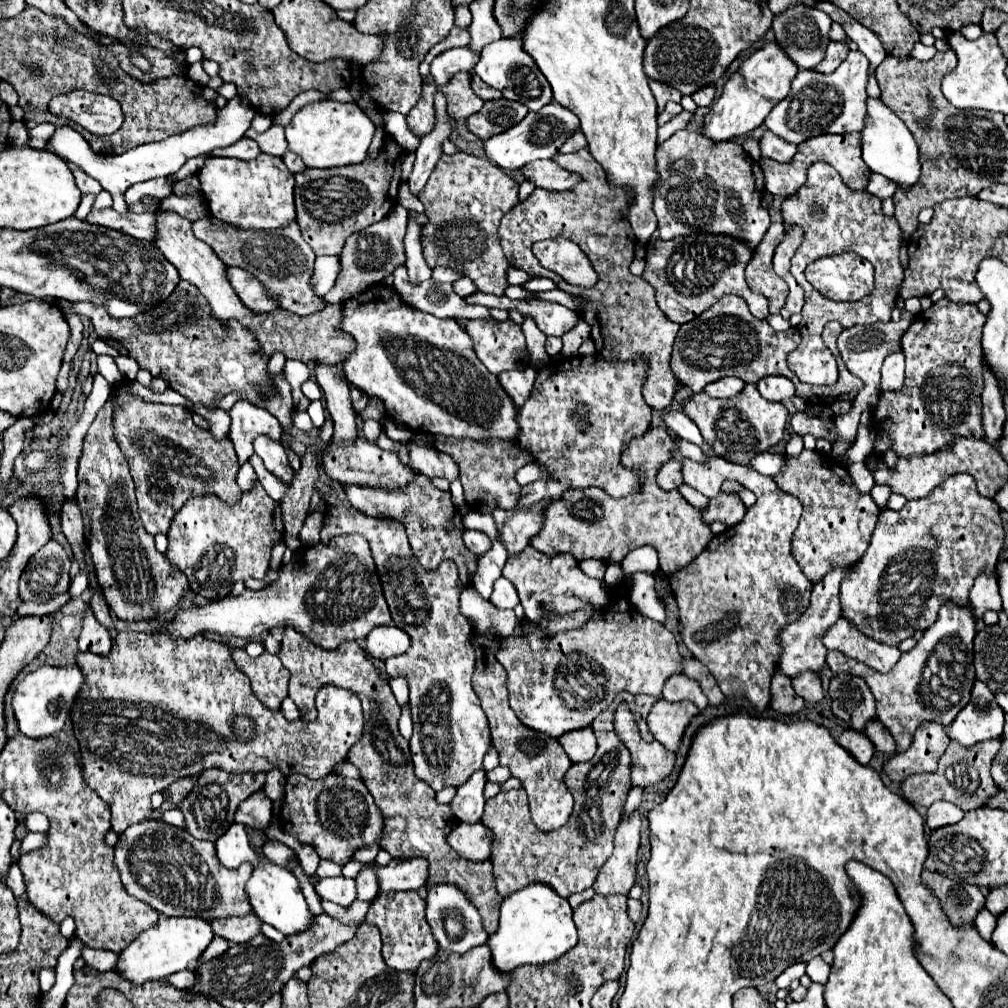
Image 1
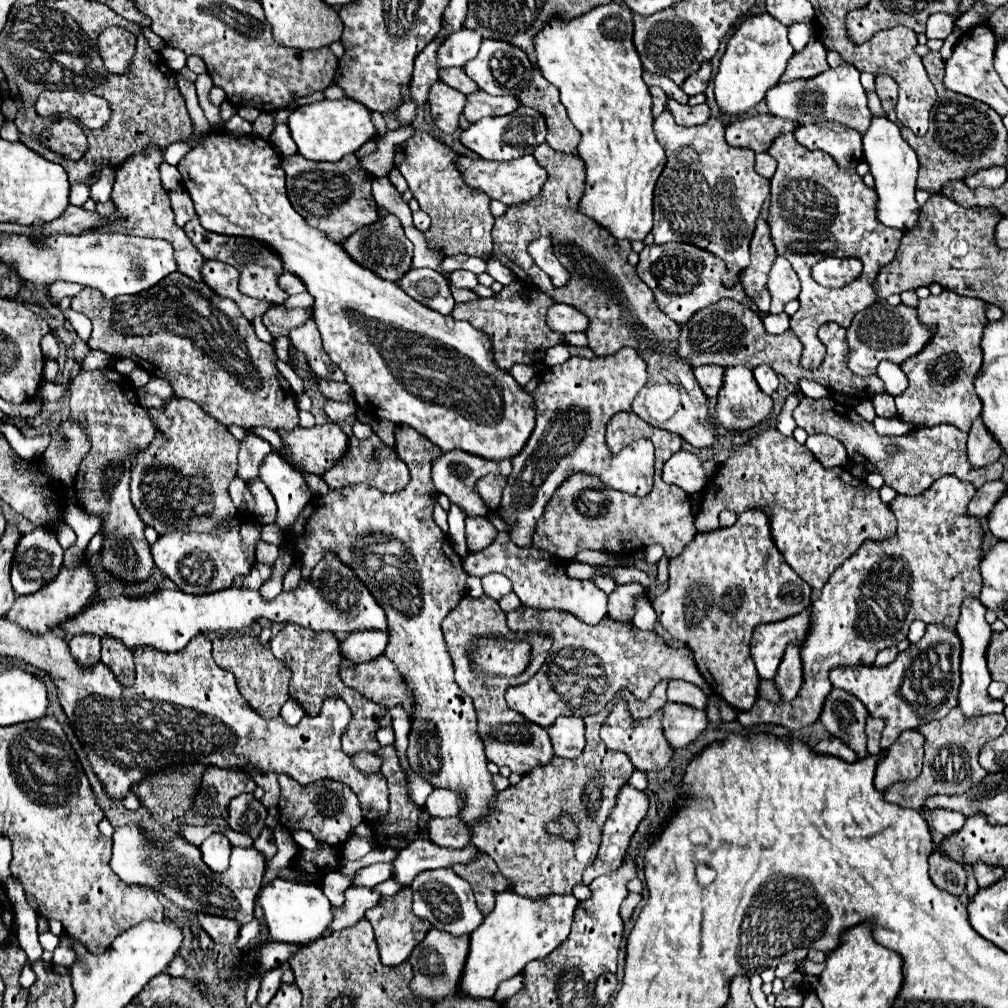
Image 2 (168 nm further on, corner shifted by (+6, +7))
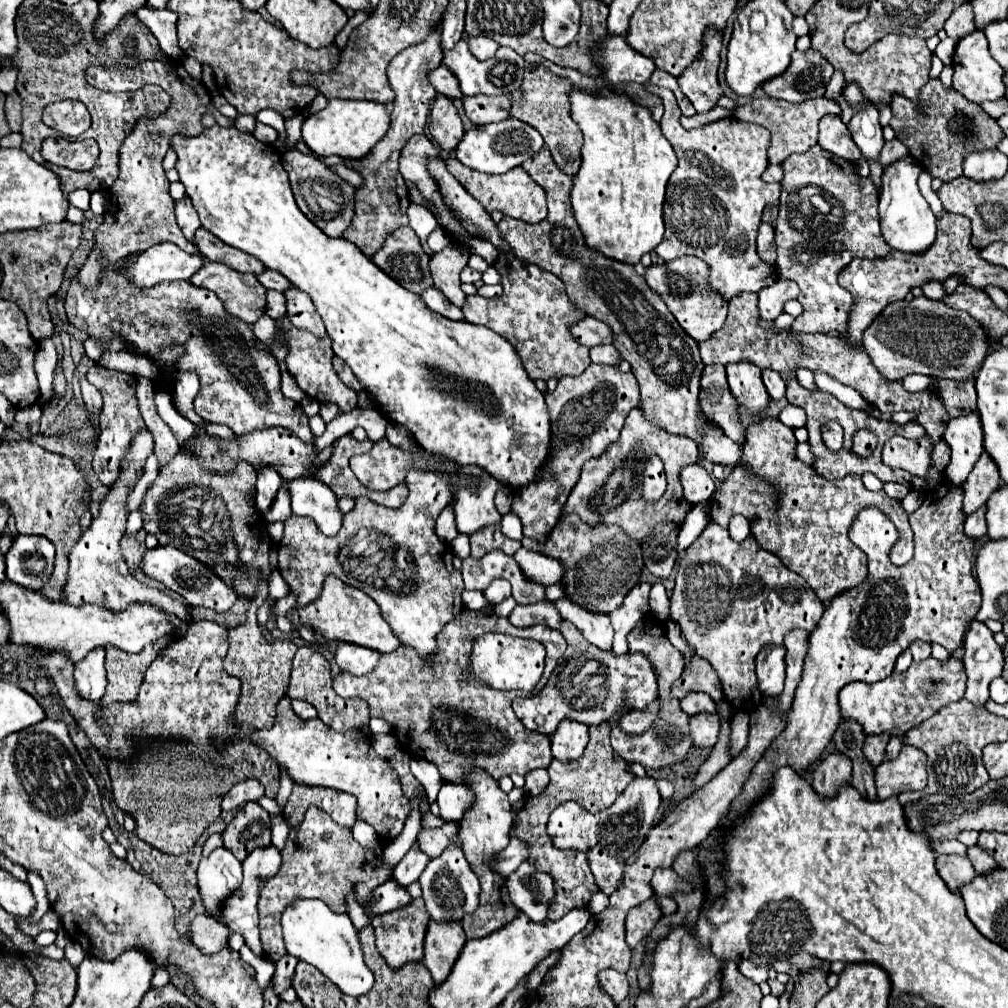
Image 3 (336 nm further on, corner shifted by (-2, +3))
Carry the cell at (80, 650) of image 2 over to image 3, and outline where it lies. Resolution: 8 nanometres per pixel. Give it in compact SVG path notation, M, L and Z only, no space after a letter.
M94 648L86 660L80 660L74 668L74 688L80 698L98 702L106 688L104 648Z

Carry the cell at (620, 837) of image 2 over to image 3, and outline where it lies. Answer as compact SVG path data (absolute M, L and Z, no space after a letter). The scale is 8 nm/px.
M634 778L622 796L618 800L602 810L600 814L590 814L576 802L566 802L558 806L550 814L548 822L548 834L556 848L562 850L580 850L588 854L588 862L592 868L592 874L596 878L596 884L604 894L612 894L624 878L624 864L626 860L640 848L640 844L646 840L648 830L652 828L652 820L660 806L660 792L654 778Z

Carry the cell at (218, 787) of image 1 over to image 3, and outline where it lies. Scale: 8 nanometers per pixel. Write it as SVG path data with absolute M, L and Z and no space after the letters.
M244 780L232 786L232 790L226 794L226 798L222 800L222 808L234 810L234 808L242 808L248 802L256 802L260 796L264 796L264 788L258 780Z

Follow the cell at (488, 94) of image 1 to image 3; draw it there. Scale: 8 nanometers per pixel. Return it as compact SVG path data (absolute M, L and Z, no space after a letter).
M434 68L428 72L428 82L434 86L434 90L442 96L448 98L462 98L462 94L458 92L458 80L454 80L454 76L450 76L448 68Z

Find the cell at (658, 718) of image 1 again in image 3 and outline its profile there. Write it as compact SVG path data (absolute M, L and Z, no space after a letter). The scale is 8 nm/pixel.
M698 714L690 718L690 734L694 736L694 746L712 748L718 742L722 718L720 714Z

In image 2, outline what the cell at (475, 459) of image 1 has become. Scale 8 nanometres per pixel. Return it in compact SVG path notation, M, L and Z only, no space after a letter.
M488 474L488 476L484 476L484 478L480 478L476 482L476 492L480 494L480 498L484 500L484 504L490 510L496 510L500 506L500 498L502 498L504 486L506 486L506 478L504 476Z

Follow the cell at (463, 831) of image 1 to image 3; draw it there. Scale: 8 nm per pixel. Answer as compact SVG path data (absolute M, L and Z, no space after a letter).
M446 822L440 828L422 828L416 836L416 842L424 854L428 854L430 858L436 858L438 854L442 854L446 844L454 840L456 832L458 832L458 826L454 822Z

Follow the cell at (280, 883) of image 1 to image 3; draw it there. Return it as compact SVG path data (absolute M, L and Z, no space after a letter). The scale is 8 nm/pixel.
M296 900L282 914L282 930L288 954L312 964L348 996L364 996L374 986L374 974L366 966L358 930L348 914L334 914L322 900Z

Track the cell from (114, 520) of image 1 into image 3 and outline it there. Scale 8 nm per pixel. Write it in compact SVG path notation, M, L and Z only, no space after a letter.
M92 368L92 380L90 384L94 384L102 398L104 398L104 406L100 412L100 438L98 438L98 448L96 448L96 458L92 462L92 468L98 476L98 480L104 486L112 486L114 480L118 480L118 472L120 472L120 460L122 456L128 452L130 448L130 440L134 438L134 432L140 432L142 428L146 428L142 414L138 410L138 400L136 400L136 388L134 388L134 376L126 374L126 372L114 372L108 368Z

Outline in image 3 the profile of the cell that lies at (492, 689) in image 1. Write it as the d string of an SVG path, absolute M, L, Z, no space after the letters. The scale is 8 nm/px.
M490 608L484 610L462 610L454 620L450 620L440 632L438 632L438 646L434 652L434 660L420 660L414 648L410 646L400 646L398 650L380 656L378 666L364 674L364 676L350 676L346 672L340 672L334 676L334 690L342 698L362 698L368 702L370 716L372 718L382 718L386 720L392 730L396 740L400 742L400 748L406 750L412 756L422 756L424 760L432 762L442 780L450 784L464 784L466 782L466 772L472 768L480 768L488 772L494 780L500 780L502 776L510 774L528 774L530 770L536 768L548 768L552 762L550 754L550 738L542 736L538 732L530 732L524 728L524 724L516 718L512 710L512 700L518 696L514 690L494 690L486 686L482 680L476 676L470 676L470 655L472 652L472 642L478 636L486 632L502 632L510 636L522 636L522 638L540 638L542 644L548 644L548 668L546 676L552 674L556 668L558 658L566 652L566 640L560 636L558 630L546 628L546 626L530 626L530 628L514 628L508 624L508 618L496 616Z

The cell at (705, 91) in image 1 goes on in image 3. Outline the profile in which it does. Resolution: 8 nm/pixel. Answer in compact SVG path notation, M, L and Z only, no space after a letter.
M706 28L702 38L702 50L698 60L694 60L680 76L678 84L682 94L692 102L696 112L708 112L716 106L722 96L718 84L718 62L720 62L722 32L718 28Z

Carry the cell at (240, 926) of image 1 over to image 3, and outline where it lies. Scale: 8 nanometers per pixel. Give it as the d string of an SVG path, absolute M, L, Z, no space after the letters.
M200 914L190 922L190 942L202 952L202 954L214 954L226 946L228 940L228 928L220 920L214 920L212 916Z

